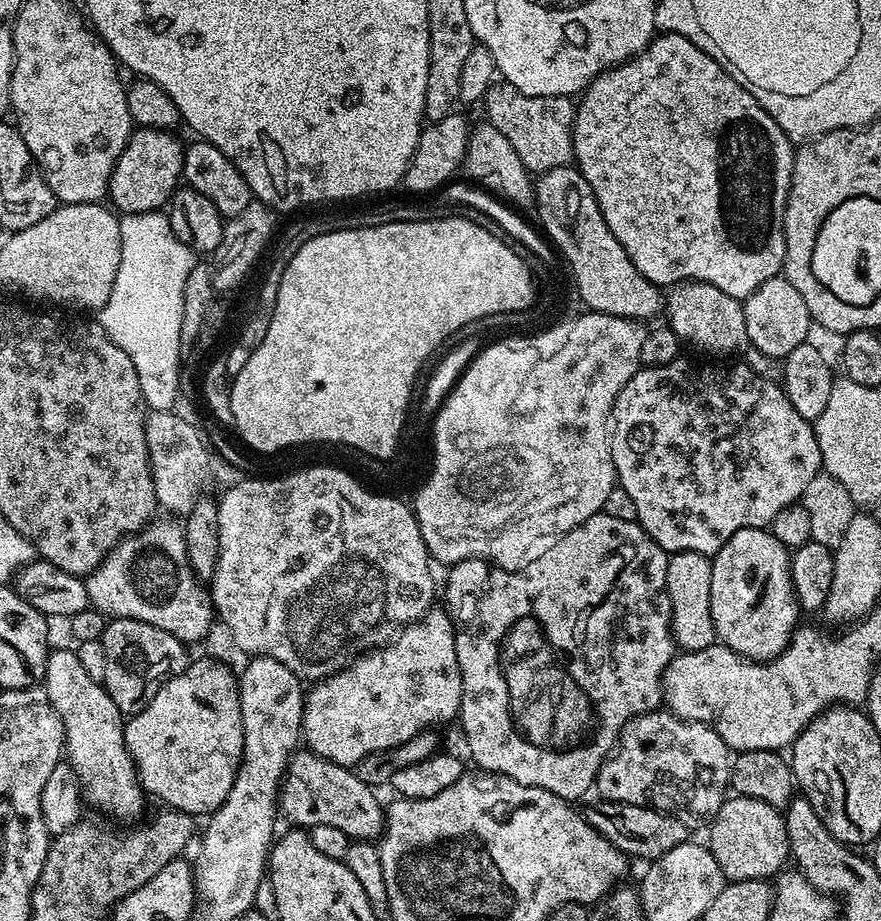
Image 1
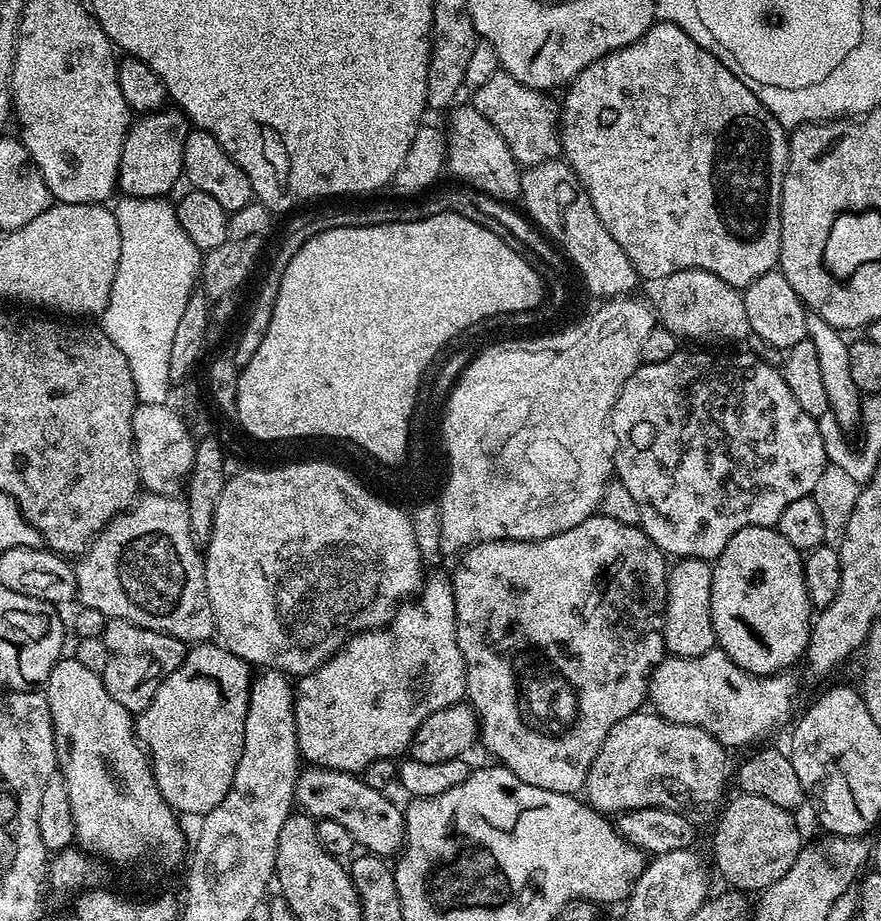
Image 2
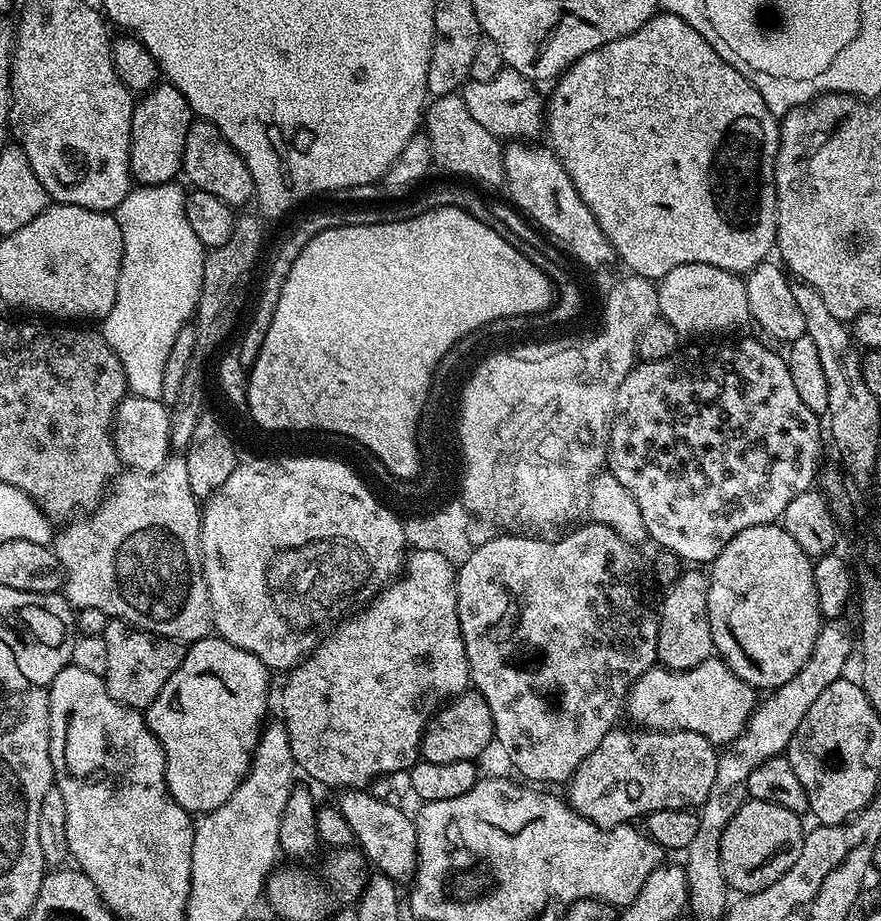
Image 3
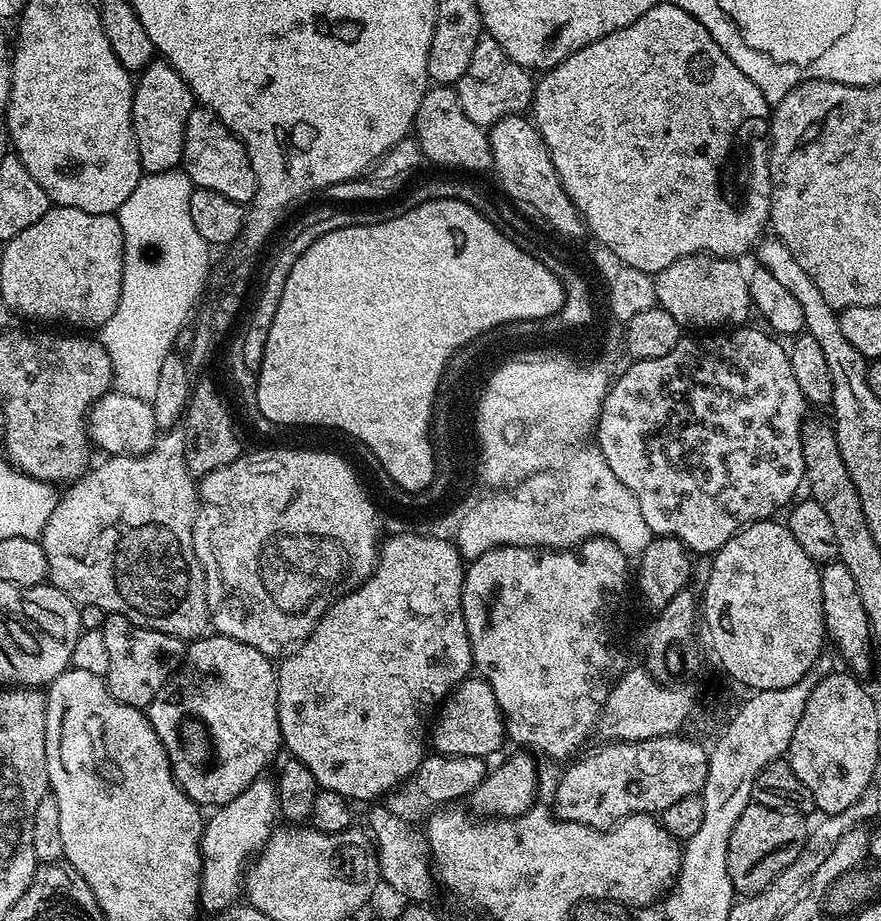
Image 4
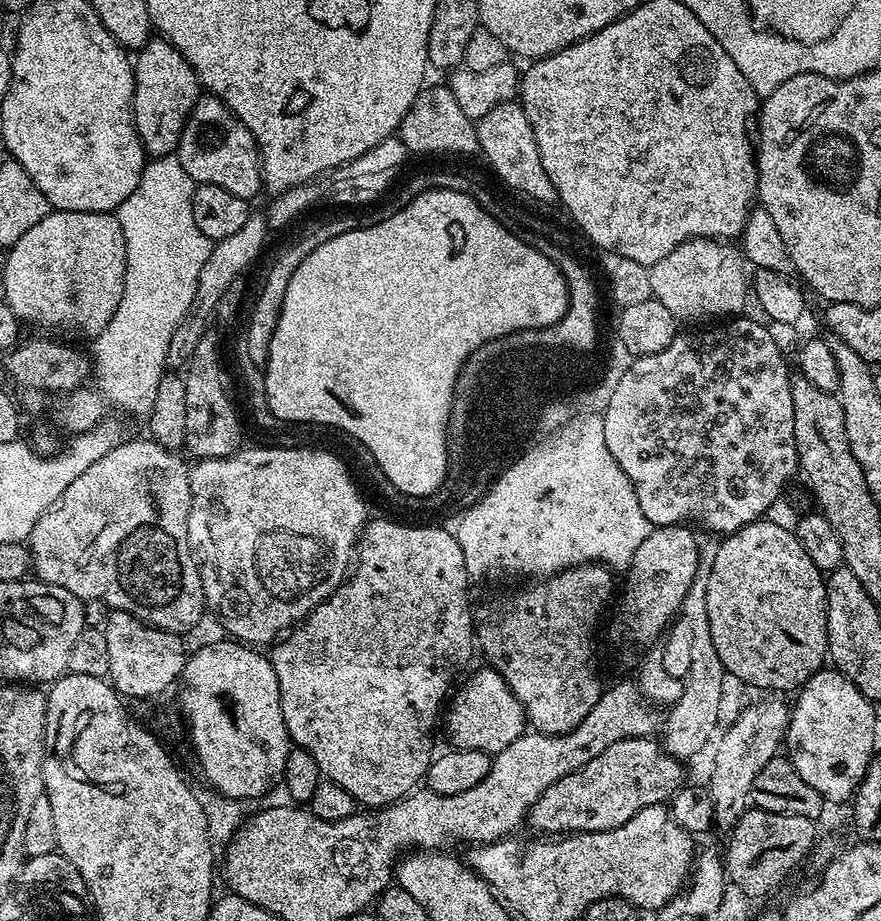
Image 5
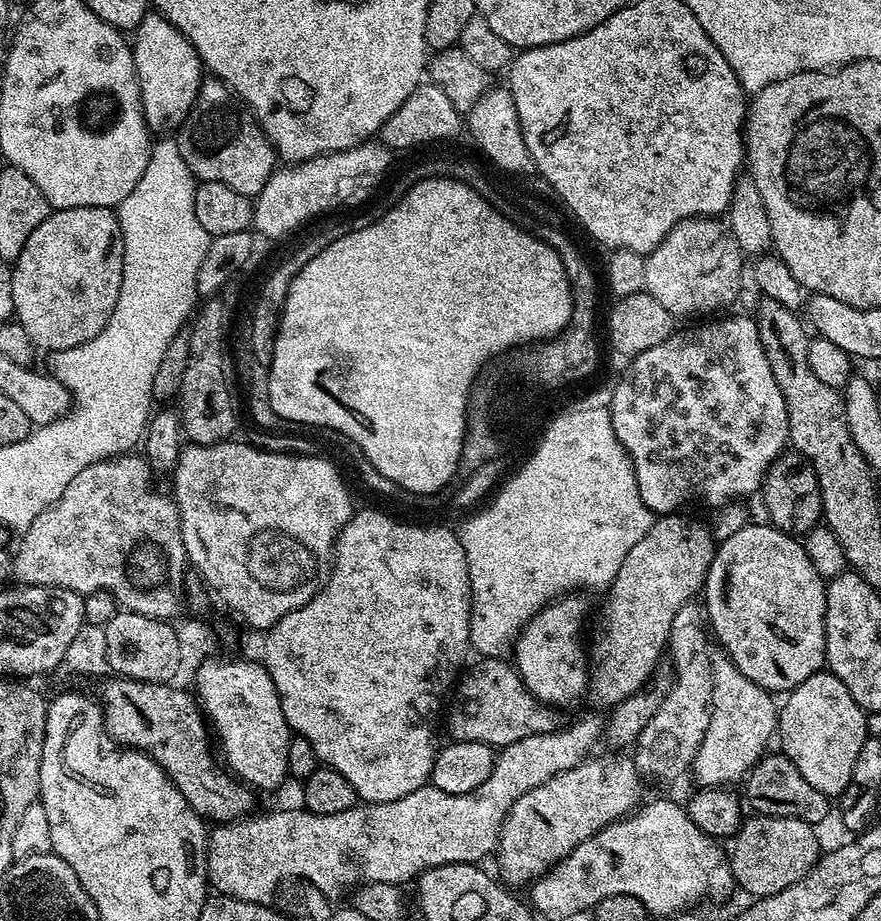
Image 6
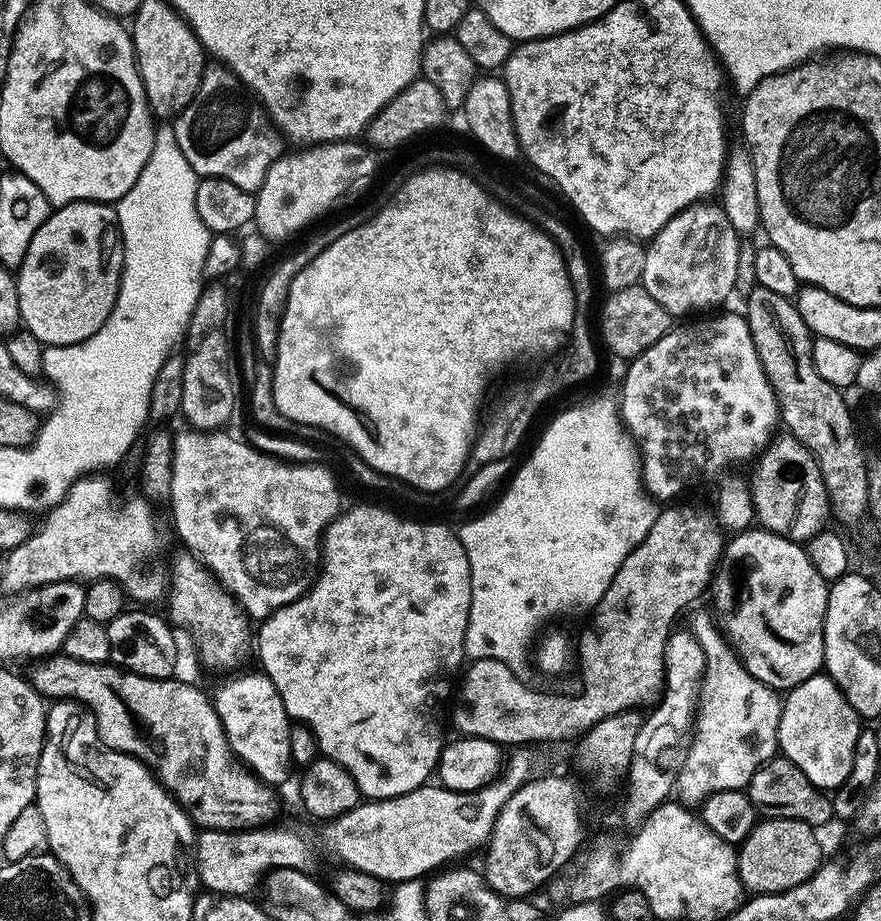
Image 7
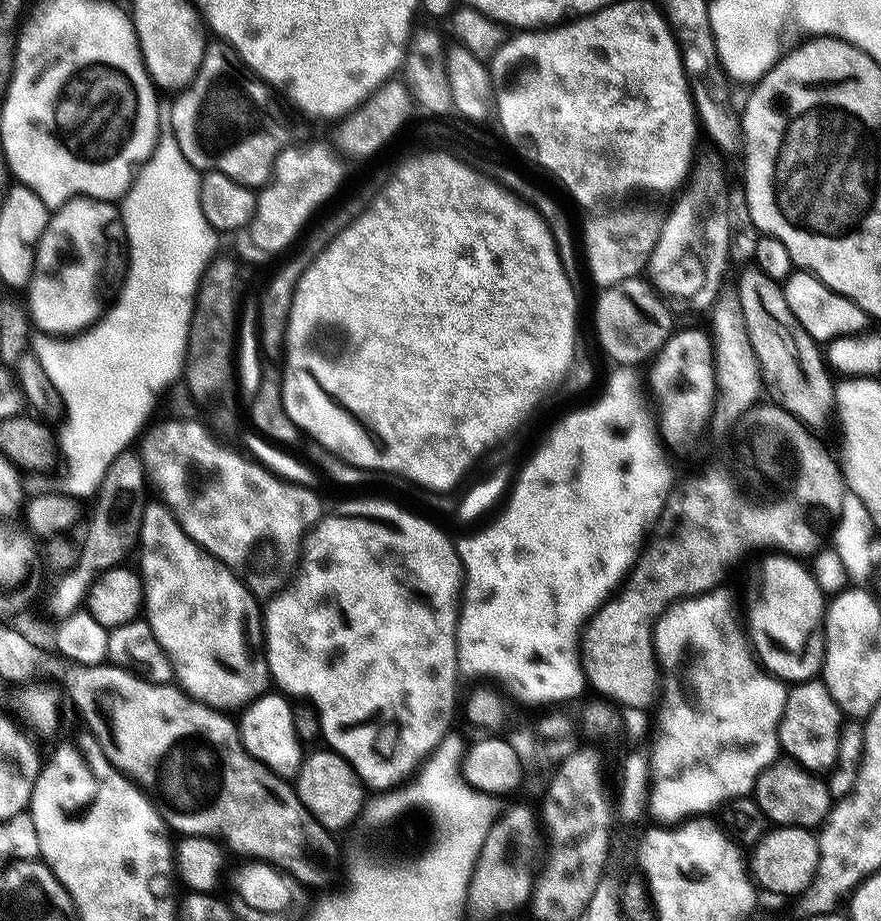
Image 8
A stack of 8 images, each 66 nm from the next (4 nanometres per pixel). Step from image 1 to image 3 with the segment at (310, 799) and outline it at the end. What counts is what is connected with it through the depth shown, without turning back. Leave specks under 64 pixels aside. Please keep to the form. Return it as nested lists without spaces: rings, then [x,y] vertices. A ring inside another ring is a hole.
[[[344,790],[339,796],[338,807],[342,818],[346,818],[346,823],[350,825],[355,843],[364,853],[367,863],[375,871],[385,872],[391,880],[411,881],[416,875],[418,858],[415,819],[409,813],[407,816],[398,805],[371,796],[368,790]]]

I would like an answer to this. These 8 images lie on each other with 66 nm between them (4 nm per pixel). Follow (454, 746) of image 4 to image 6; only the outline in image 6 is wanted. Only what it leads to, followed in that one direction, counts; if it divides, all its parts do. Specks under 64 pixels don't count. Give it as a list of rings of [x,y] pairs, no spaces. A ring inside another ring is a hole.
[[[480,658],[477,661],[468,673],[463,673],[464,681],[462,676],[455,685],[454,695],[451,697],[452,709],[449,712],[447,709],[446,712],[453,741],[482,742],[499,750],[527,736],[557,731],[557,713],[527,692],[520,681],[519,672],[509,661],[507,664],[507,659]]]

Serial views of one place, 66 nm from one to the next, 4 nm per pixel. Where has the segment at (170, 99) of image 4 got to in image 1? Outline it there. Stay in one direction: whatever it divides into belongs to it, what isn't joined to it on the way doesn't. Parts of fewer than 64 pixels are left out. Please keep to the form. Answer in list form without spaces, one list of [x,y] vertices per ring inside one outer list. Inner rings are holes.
[[[137,127],[116,159],[110,174],[107,199],[117,213],[129,216],[143,212],[159,212],[181,187],[184,175],[184,149],[176,134],[157,128]]]

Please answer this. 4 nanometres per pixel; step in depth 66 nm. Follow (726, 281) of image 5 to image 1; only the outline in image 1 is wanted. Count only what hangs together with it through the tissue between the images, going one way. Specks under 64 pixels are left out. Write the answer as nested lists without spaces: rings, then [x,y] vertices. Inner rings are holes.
[[[697,280],[671,285],[666,292],[666,316],[667,312],[667,327],[672,328],[685,345],[693,344],[704,352],[717,352],[720,356],[749,347],[743,303],[718,290],[718,286]]]

